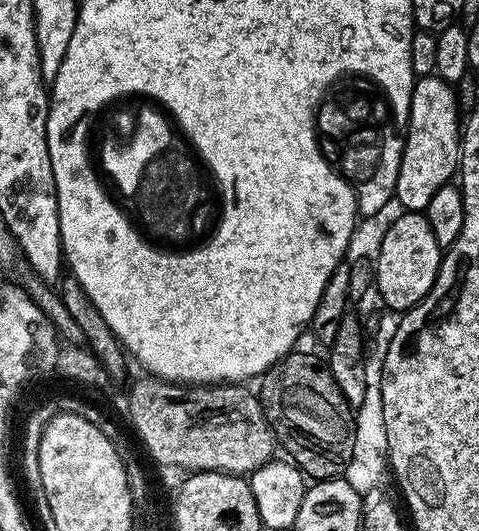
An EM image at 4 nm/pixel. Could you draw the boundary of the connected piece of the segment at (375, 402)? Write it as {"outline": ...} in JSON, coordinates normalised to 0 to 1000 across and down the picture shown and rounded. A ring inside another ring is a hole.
{"outline":[[[770,653],[764,661],[760,712],[766,714],[766,733],[760,738],[758,755],[743,765],[739,782],[739,821],[735,840],[735,866],[718,883],[718,902],[737,921],[762,932],[770,923],[791,917],[797,900],[808,895],[812,859],[810,817],[804,808],[800,768],[800,693],[806,672],[804,653]]]}

